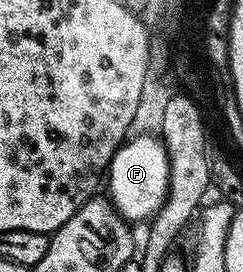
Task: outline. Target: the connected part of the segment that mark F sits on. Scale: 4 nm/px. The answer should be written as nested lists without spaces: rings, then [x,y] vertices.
[[[157,135],[136,136],[127,139],[112,158],[108,169],[108,196],[127,221],[146,222],[155,216],[166,200],[166,191],[170,185],[170,159],[166,153],[166,145]]]

